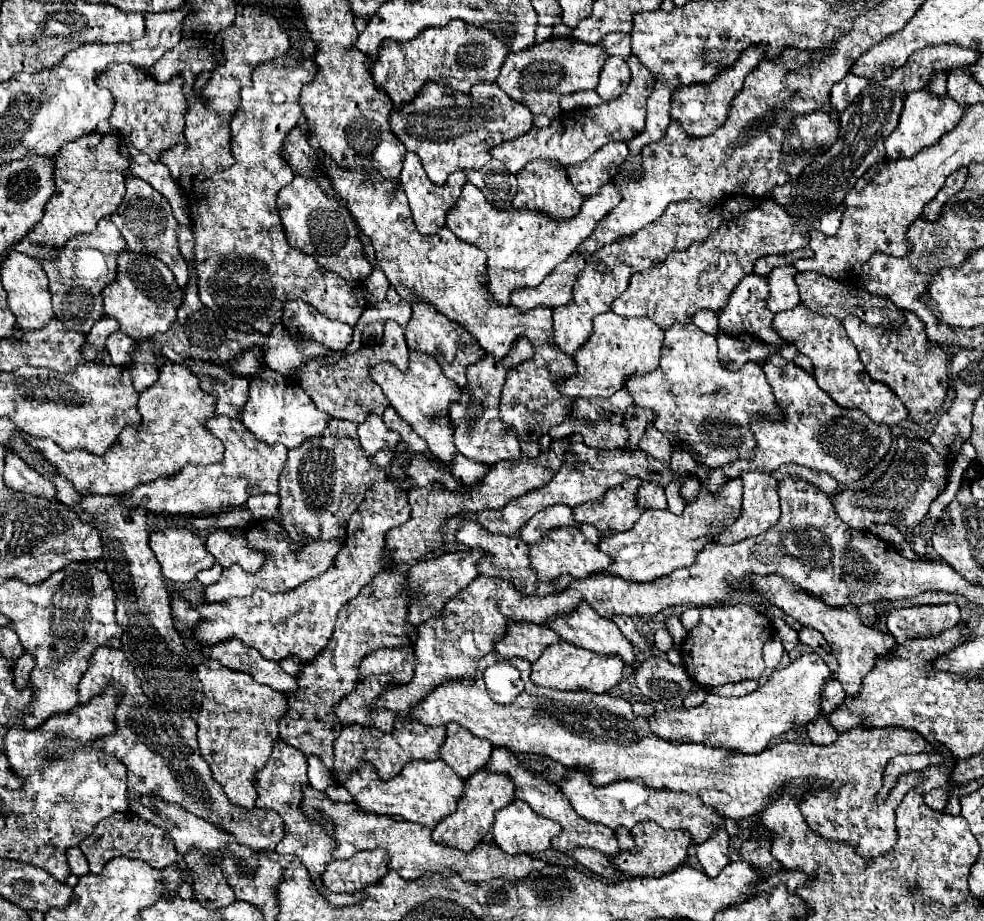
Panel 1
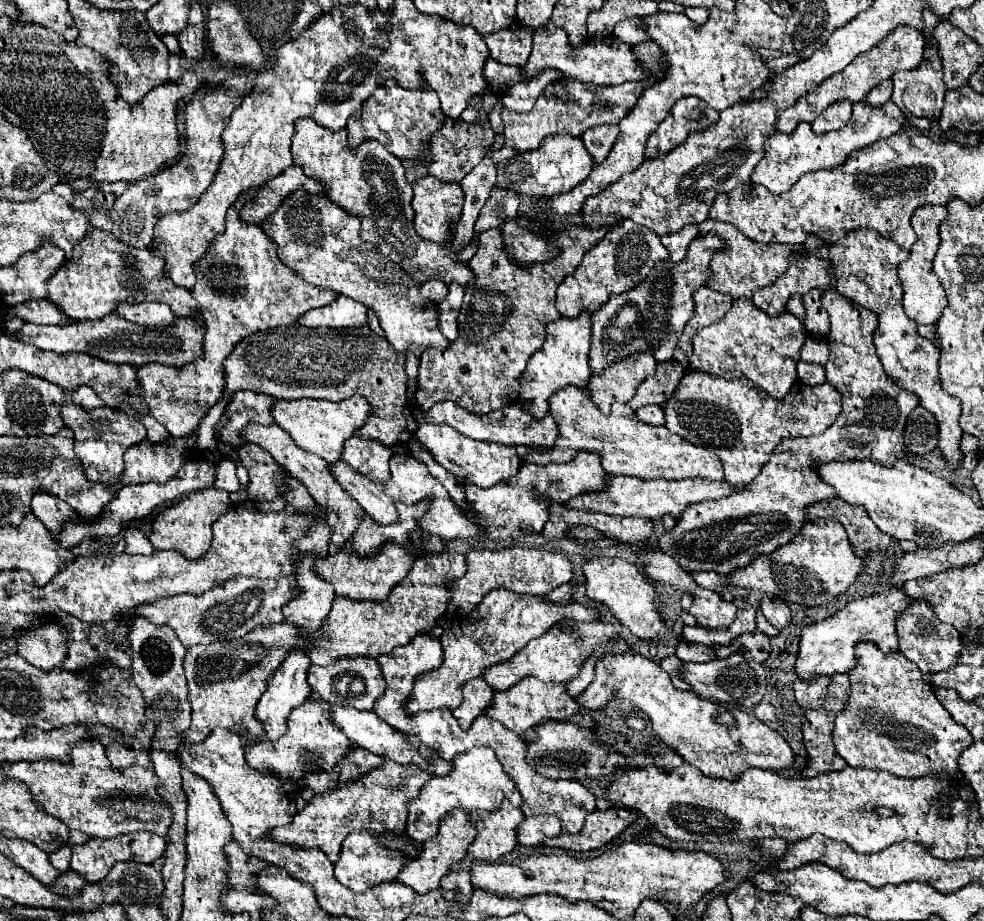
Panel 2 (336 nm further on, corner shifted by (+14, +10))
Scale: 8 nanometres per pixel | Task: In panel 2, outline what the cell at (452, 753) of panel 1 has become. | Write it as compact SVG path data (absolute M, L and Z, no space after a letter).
M483 677L465 683L463 703L453 711L461 729L469 729L469 725L475 721L475 717L479 717L485 711L485 707L491 703L491 697L493 697L493 689L489 689L489 685L485 683Z

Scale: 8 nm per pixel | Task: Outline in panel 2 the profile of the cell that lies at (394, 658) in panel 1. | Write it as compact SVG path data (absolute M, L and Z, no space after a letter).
M355 657L355 659L343 659L333 665L317 667L311 665L309 677L307 677L311 689L319 693L319 697L331 705L351 705L357 711L371 711L375 701L385 691L385 679L381 675L381 669L373 657Z

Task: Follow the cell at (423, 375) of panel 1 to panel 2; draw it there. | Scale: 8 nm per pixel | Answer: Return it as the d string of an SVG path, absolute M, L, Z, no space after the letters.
M423 423L419 425L419 429L415 431L415 437L431 451L431 455L435 457L437 463L441 463L447 471L451 471L459 485L477 485L477 487L493 487L499 481L511 479L521 463L521 457L517 455L515 447L505 447L505 445L497 445L497 443L483 443L483 441L471 441L469 437L457 433L455 429L451 429L449 425L431 425L431 423Z

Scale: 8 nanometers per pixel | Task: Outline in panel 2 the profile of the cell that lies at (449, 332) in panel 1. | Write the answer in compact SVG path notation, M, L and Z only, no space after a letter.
M565 227L563 233L555 235L557 245L563 249L559 257L529 267L519 267L509 261L503 251L503 233L499 229L481 233L481 245L469 261L475 281L465 289L459 313L459 337L445 351L425 349L421 355L415 393L419 409L429 411L439 401L453 401L469 413L487 415L495 409L513 405L519 397L519 377L529 357L541 349L545 341L545 325L561 317L555 309L555 289L565 275L575 271L585 251L605 237L607 231L609 227Z

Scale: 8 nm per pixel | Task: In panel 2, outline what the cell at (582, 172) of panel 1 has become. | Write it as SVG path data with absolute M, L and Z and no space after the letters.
M601 125L601 127L593 127L593 129L587 129L581 139L585 143L585 147L589 149L591 157L595 163L601 163L607 159L615 139L617 139L617 133L619 133L619 127L617 125Z

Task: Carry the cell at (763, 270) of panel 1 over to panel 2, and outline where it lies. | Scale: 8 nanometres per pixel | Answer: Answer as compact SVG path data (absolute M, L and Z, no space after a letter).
M707 219L699 225L699 235L707 235L707 233L715 233L717 237L723 239L723 247L713 253L711 275L707 279L707 287L713 291L731 295L733 299L741 299L741 297L751 299L757 289L775 281L801 255L801 249L797 245L755 243L755 241L749 241L735 225L715 221L715 219Z

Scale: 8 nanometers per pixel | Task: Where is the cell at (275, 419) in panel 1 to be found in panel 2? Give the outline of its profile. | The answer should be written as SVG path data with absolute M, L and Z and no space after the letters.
M351 397L339 403L325 401L325 399L297 399L297 401L275 401L271 407L271 415L275 423L285 429L293 441L311 453L317 453L323 457L327 463L335 463L341 459L343 453L343 443L353 437L361 425L369 419L371 405L365 401L365 397Z

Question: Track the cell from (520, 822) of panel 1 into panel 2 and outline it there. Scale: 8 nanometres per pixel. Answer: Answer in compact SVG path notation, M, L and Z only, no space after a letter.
M503 801L497 811L471 811L469 821L477 829L477 837L467 849L469 857L473 861L497 861L515 849L517 825L523 821L523 813Z

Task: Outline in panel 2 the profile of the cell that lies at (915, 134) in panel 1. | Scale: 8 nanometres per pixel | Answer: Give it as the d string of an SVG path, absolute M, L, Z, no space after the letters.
M867 101L853 103L853 115L841 131L829 131L829 133L817 135L813 133L811 123L801 123L793 133L771 135L763 145L765 155L753 169L751 181L767 187L771 193L785 193L791 189L791 185L797 183L801 175L811 171L821 171L821 169L835 169L837 165L843 165L845 159L853 151L863 149L879 139L885 139L897 133L903 125L905 125L905 115L893 101L887 101L881 107L873 107Z

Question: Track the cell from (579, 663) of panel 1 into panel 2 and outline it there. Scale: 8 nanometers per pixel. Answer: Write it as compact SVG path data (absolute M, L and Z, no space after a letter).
M519 681L505 693L495 693L491 705L485 709L485 715L501 721L507 729L521 735L535 723L567 721L577 711L579 711L579 705L575 703L575 699L571 695L567 695L565 685L553 685L553 683L543 683L543 681Z

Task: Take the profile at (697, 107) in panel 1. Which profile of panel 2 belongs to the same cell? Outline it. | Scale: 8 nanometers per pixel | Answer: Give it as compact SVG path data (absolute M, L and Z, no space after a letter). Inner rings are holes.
M699 97L679 99L671 107L667 119L661 121L657 131L651 133L645 149L645 159L649 157L655 159L669 153L671 149L675 149L687 139L689 131L703 131L705 127L713 125L717 119L719 119L719 113L715 109L709 109ZM693 113L699 115L697 121L691 119Z

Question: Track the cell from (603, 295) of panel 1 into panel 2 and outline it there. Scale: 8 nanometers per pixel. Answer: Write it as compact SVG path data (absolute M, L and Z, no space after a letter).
M581 313L575 319L557 319L547 325L547 337L543 347L529 359L525 373L521 375L521 393L519 405L529 413L535 421L541 421L549 415L549 397L559 389L569 385L577 389L585 389L591 377L589 369L589 343L591 343L591 313Z

